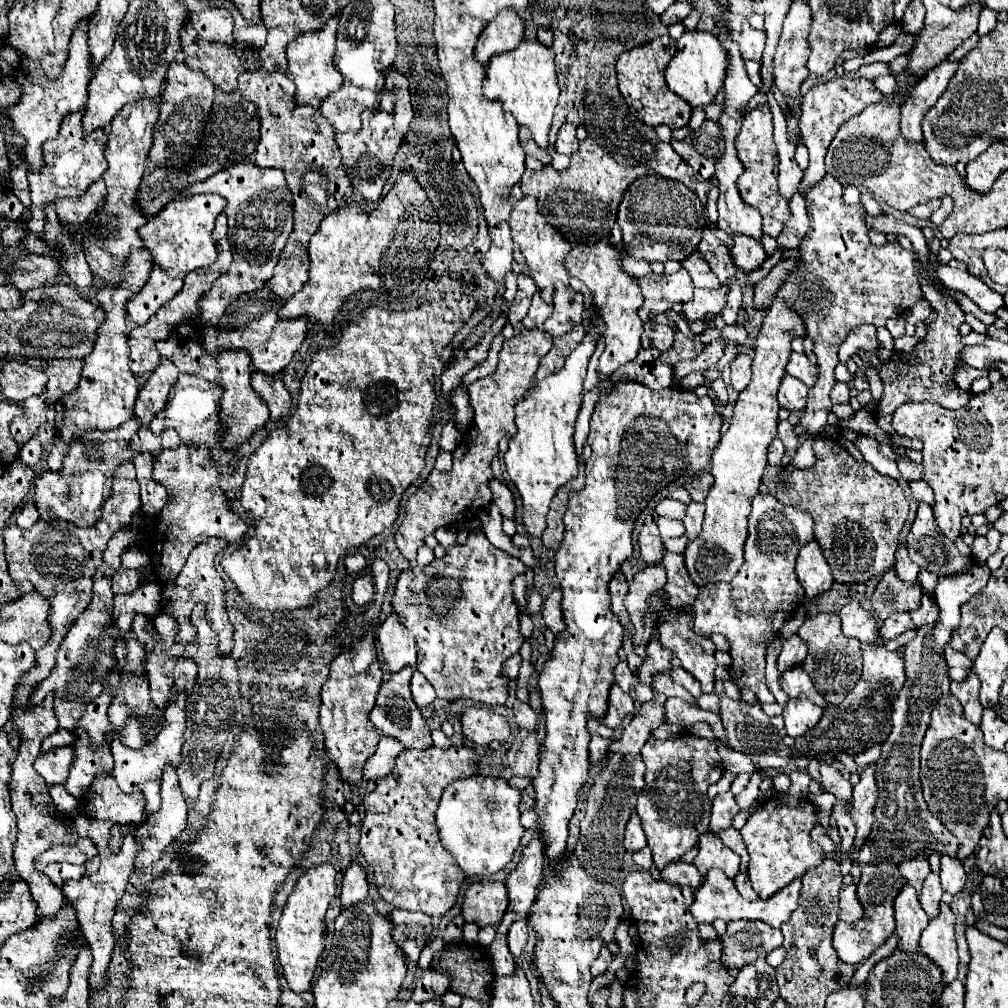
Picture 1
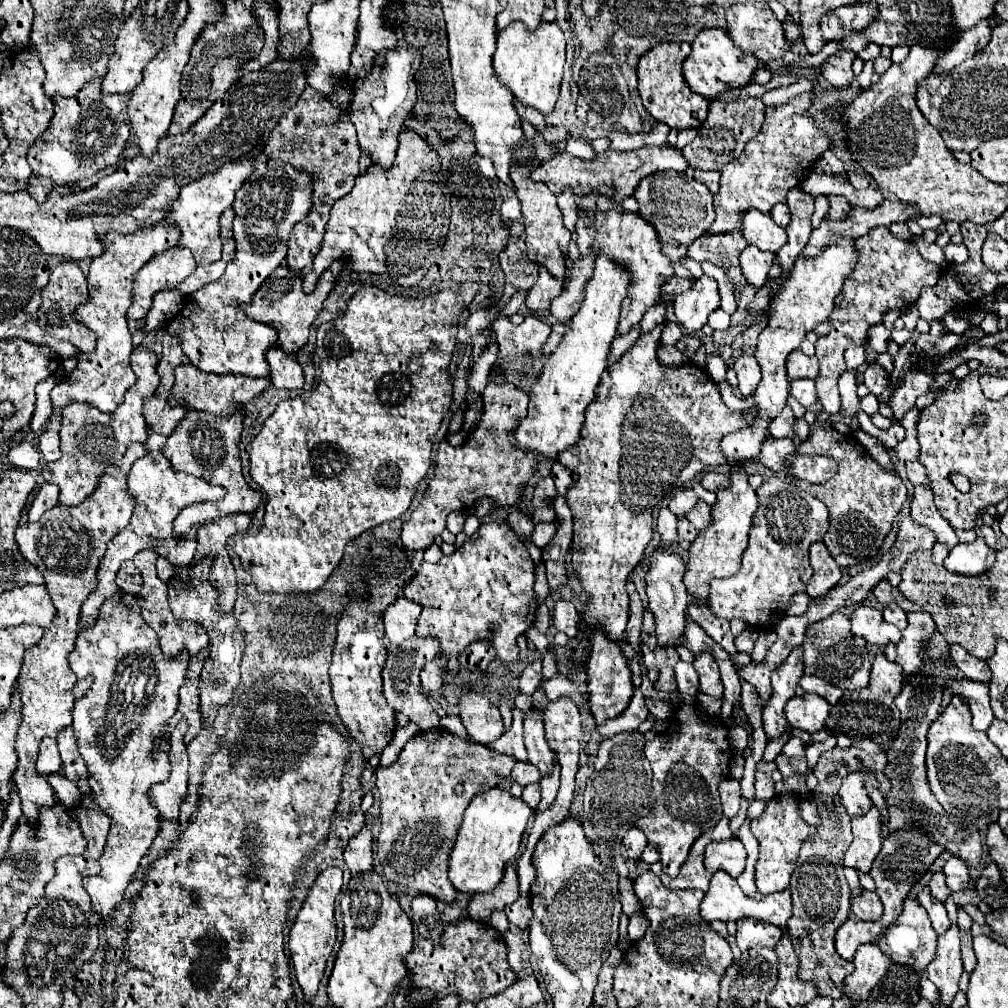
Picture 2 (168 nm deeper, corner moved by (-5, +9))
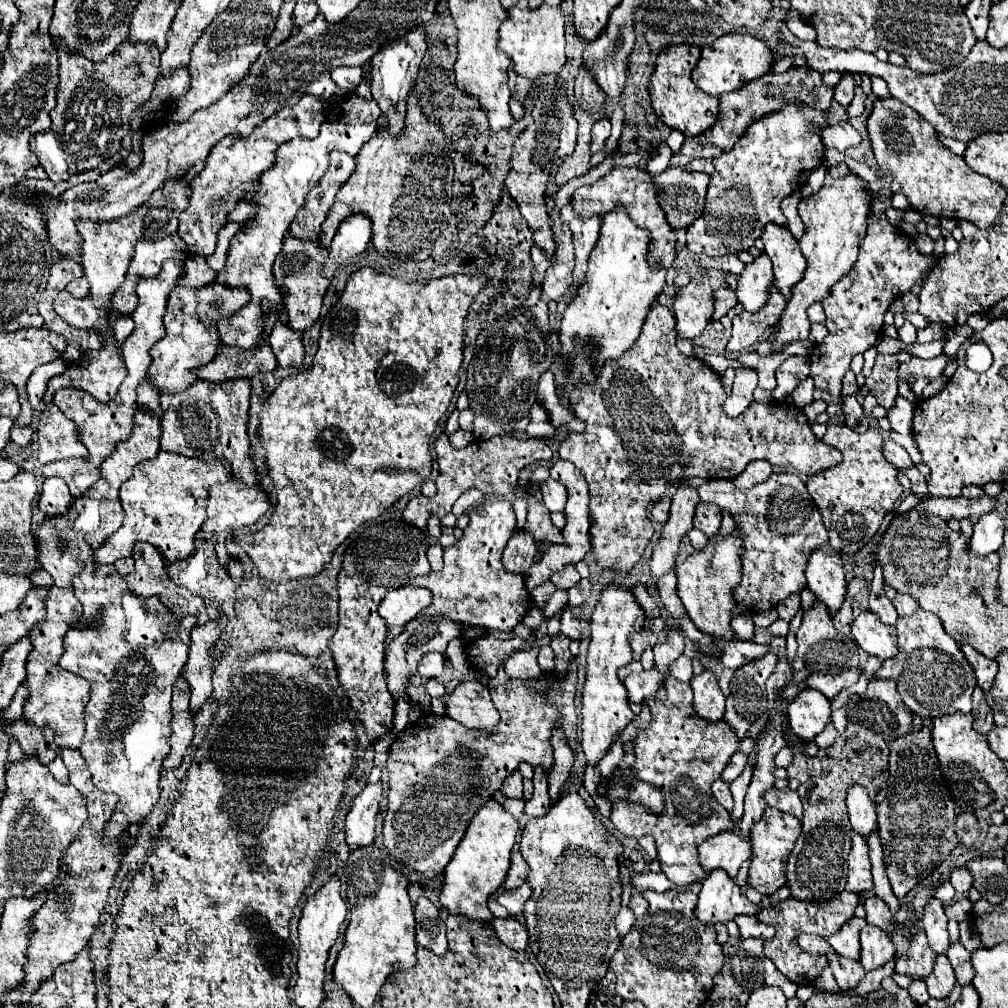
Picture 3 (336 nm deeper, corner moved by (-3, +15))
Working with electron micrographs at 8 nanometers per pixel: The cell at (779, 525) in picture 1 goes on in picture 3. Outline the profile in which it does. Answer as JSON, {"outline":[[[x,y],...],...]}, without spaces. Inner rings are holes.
{"outline":[[[772,473],[764,483],[758,483],[746,491],[738,489],[732,481],[704,481],[698,487],[698,493],[702,501],[714,503],[726,509],[734,517],[734,523],[738,531],[742,533],[742,545],[744,545],[742,583],[734,591],[736,603],[744,607],[772,609],[778,605],[778,601],[782,601],[790,593],[802,591],[806,587],[804,569],[808,565],[810,553],[828,541],[828,531],[822,523],[822,515],[818,513],[812,497],[806,491],[804,481],[796,473]]]}

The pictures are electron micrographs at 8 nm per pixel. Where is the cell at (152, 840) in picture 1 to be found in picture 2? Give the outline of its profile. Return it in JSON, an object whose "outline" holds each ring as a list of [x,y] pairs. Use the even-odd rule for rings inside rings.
{"outline":[[[182,721],[172,737],[170,737],[170,777],[164,783],[152,785],[150,797],[152,805],[160,811],[158,821],[174,821],[180,815],[180,805],[188,797],[188,753],[184,745],[186,735],[186,723]]]}

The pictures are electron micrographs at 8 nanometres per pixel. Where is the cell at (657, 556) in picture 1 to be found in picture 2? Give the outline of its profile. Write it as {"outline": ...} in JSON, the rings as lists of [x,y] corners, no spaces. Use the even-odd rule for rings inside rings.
{"outline":[[[660,509],[658,519],[656,519],[656,529],[662,537],[662,545],[664,547],[672,547],[678,541],[678,533],[676,533],[676,515],[670,509]]]}

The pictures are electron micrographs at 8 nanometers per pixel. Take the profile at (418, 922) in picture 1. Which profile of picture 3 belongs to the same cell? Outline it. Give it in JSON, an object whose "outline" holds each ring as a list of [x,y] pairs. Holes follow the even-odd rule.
{"outline":[[[426,897],[418,899],[414,907],[415,938],[420,947],[430,949],[436,955],[444,955],[448,951],[446,943],[446,928],[444,921],[440,919],[440,911],[434,907],[434,903]]]}

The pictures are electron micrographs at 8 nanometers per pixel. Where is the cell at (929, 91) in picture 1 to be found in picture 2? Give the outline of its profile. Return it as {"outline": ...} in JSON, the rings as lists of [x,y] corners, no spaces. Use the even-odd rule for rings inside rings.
{"outline":[[[982,21],[982,23],[974,25],[972,29],[964,31],[964,35],[952,45],[952,49],[946,51],[946,53],[938,59],[938,63],[934,65],[934,71],[932,71],[932,73],[942,75],[942,73],[946,73],[946,71],[952,71],[956,65],[960,65],[962,61],[966,61],[966,59],[972,57],[974,53],[982,51],[982,49],[988,45],[988,41],[990,41],[990,33],[992,33],[992,31],[990,31],[988,21]]]}

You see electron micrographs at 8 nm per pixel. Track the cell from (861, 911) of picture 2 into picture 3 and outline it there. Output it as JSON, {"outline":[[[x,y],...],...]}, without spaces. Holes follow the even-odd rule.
{"outline":[[[870,895],[870,897],[866,899],[864,907],[866,907],[866,913],[868,913],[868,915],[866,915],[866,921],[870,921],[872,925],[882,927],[882,929],[888,931],[888,933],[896,929],[896,925],[894,925],[894,915],[890,913],[888,905],[886,905],[880,897]]]}

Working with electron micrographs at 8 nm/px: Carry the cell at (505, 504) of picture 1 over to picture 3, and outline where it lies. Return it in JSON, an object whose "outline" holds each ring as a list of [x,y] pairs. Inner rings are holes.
{"outline":[[[518,531],[510,537],[504,549],[504,557],[502,557],[504,569],[508,573],[526,573],[534,563],[534,555],[536,555],[534,539],[526,531]]]}

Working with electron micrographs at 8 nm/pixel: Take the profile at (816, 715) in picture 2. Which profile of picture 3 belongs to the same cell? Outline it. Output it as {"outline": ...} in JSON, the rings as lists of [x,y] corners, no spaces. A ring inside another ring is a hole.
{"outline":[[[804,689],[788,707],[790,729],[796,737],[812,741],[830,721],[830,701],[816,689]]]}

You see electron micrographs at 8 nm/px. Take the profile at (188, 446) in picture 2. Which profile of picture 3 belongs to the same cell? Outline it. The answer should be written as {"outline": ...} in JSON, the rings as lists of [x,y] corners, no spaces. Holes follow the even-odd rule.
{"outline":[[[238,377],[234,381],[222,381],[222,385],[210,385],[208,381],[194,381],[182,393],[160,393],[162,409],[162,437],[160,449],[196,457],[202,461],[226,459],[234,477],[246,485],[258,485],[260,475],[250,455],[250,439],[246,433],[248,409],[250,409],[250,377]]]}

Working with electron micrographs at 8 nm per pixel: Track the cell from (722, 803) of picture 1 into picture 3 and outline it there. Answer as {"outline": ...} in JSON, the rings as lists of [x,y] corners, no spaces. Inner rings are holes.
{"outline":[[[718,779],[718,781],[714,781],[712,783],[712,793],[714,793],[714,797],[716,797],[716,801],[724,807],[724,809],[732,809],[732,795],[730,795],[730,787],[722,781],[722,779]]]}

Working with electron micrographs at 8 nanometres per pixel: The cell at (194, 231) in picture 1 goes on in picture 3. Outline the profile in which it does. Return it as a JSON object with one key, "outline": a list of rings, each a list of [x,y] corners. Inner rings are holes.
{"outline":[[[302,97],[294,107],[284,107],[276,111],[272,117],[262,121],[248,137],[240,137],[238,133],[226,135],[220,143],[210,151],[204,169],[192,179],[192,197],[190,207],[180,213],[178,235],[186,241],[190,255],[212,255],[216,249],[216,235],[226,225],[226,217],[234,211],[236,203],[244,199],[246,193],[258,193],[258,177],[274,165],[276,149],[290,141],[292,137],[308,137],[314,139],[320,133],[320,125],[326,121],[330,113],[330,103],[318,97]]]}

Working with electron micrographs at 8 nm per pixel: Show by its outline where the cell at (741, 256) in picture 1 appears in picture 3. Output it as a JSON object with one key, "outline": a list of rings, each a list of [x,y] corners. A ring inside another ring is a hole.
{"outline":[[[766,253],[756,257],[750,265],[746,265],[742,275],[738,277],[736,287],[738,301],[744,305],[746,311],[756,313],[758,309],[762,309],[762,305],[766,305],[772,281],[774,281],[772,261],[766,257]]]}

